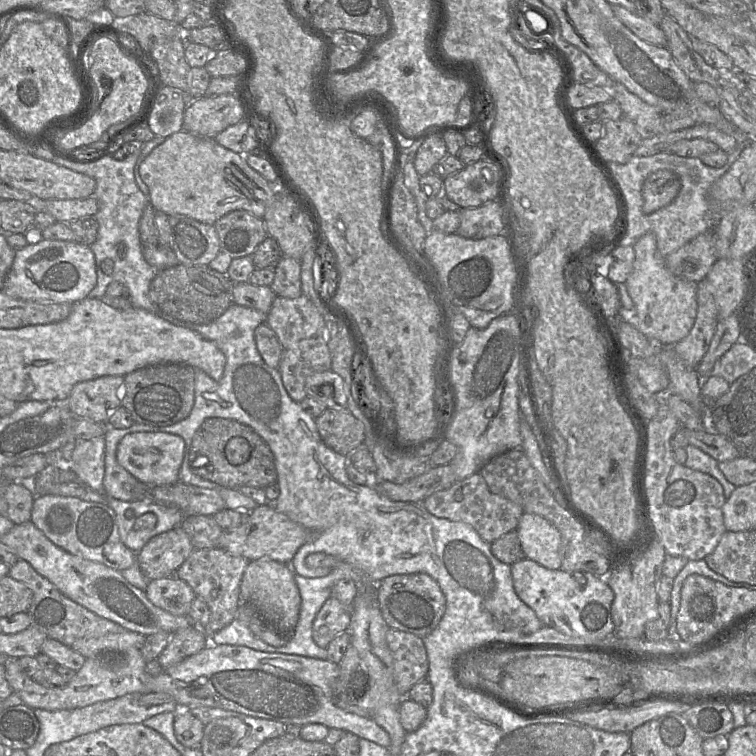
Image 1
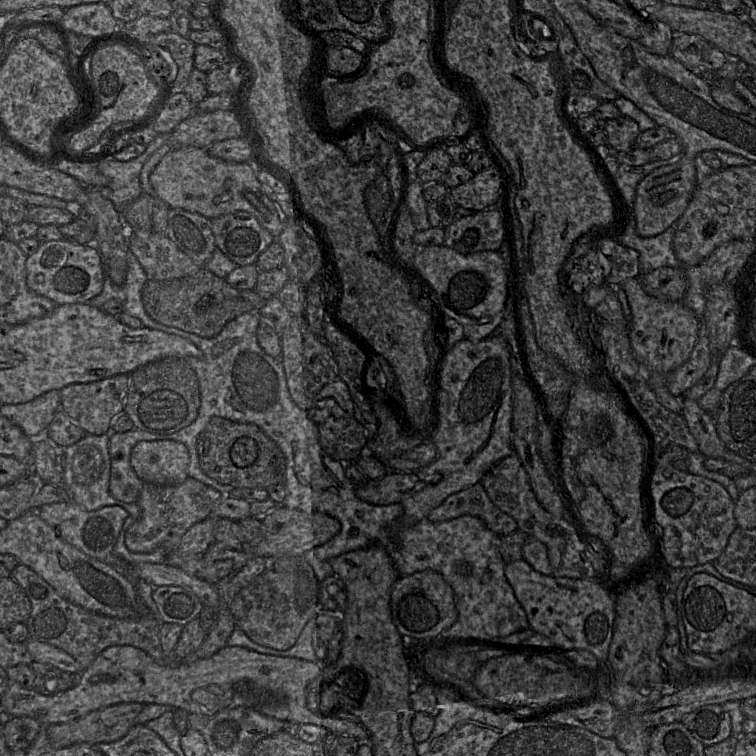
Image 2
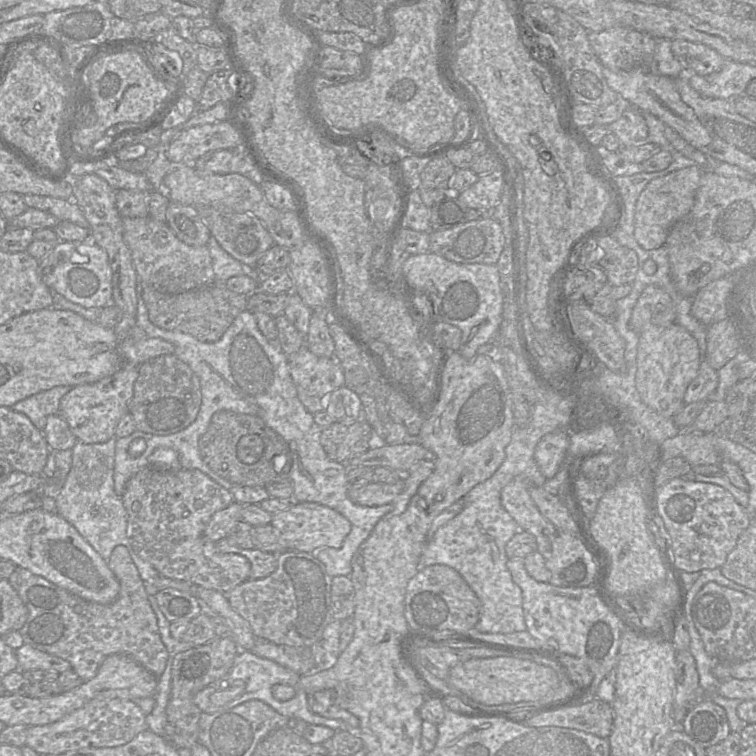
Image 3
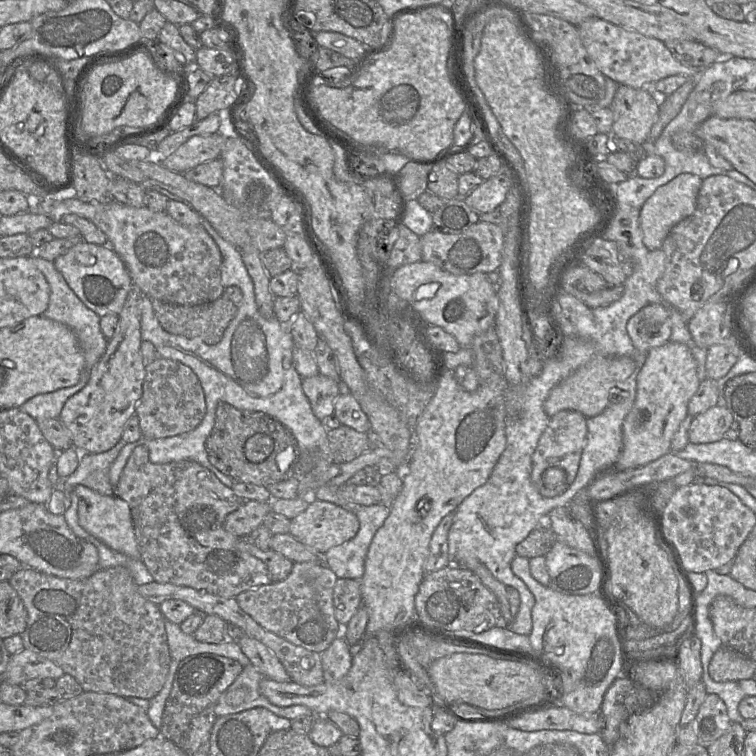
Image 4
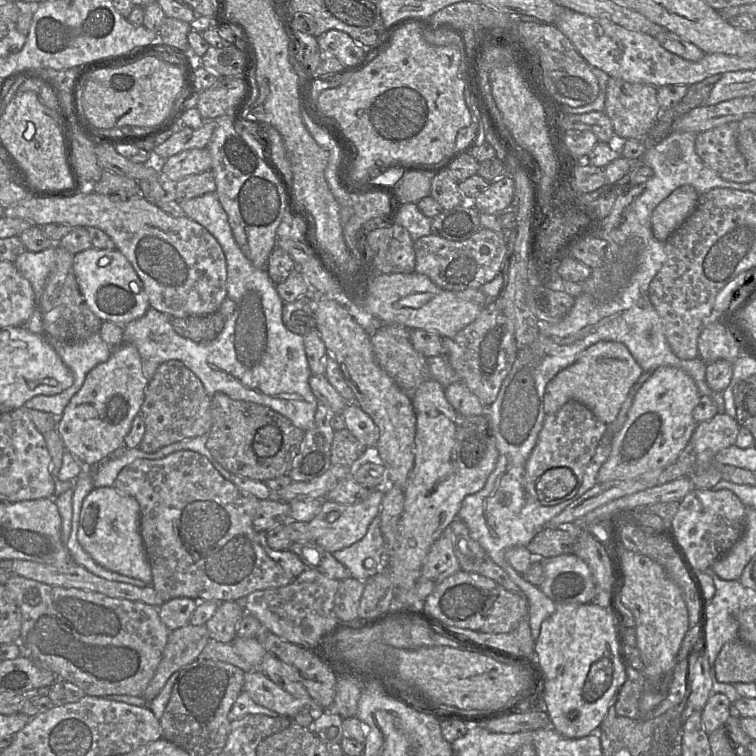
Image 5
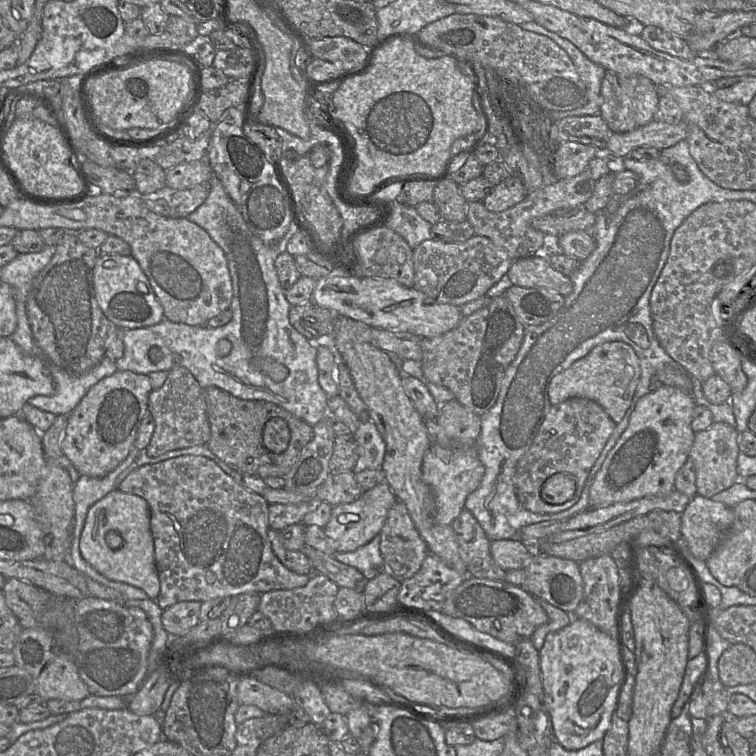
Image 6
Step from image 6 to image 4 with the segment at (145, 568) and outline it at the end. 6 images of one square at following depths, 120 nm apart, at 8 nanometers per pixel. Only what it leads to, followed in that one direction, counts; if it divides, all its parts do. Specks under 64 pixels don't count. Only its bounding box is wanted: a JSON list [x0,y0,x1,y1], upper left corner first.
[75,485,141,559]

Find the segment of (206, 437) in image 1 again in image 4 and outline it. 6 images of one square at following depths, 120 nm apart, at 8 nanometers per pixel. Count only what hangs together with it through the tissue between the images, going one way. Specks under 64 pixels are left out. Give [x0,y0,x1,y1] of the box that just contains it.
[205,402,300,487]

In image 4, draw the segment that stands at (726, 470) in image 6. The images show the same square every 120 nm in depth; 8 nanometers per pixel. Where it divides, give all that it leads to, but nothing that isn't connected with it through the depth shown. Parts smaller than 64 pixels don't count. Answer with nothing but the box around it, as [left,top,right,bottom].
[688,405,734,444]

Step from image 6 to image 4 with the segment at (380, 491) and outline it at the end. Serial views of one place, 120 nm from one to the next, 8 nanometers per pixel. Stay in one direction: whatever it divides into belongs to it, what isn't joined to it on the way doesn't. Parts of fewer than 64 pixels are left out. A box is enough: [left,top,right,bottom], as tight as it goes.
[289,499,359,554]

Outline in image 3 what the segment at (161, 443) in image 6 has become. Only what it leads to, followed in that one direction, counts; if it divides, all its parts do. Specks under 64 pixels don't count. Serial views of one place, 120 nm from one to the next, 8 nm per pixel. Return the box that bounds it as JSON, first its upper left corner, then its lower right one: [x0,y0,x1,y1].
[128,354,201,435]

